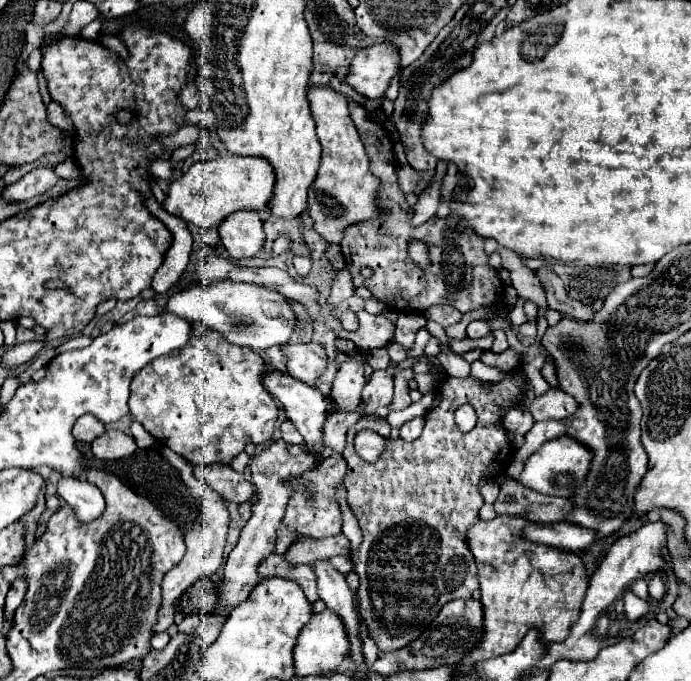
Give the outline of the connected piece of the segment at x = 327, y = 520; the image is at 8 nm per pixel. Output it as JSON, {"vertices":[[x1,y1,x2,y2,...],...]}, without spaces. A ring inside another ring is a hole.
{"vertices":[[332,453,330,457,326,457,320,465,318,471,314,473,306,473,304,477,298,477,294,481,294,495,288,503,284,521,280,523,278,529,278,537,276,537,276,553,284,553,298,537,312,537,312,539,322,539,322,537,332,537,332,535,340,535,342,533,342,511,340,511,340,503,336,501,334,493,336,493,336,485,344,483,348,465,344,461,344,457,340,453],[310,485,314,491,312,499,306,499,302,493,302,487]]}

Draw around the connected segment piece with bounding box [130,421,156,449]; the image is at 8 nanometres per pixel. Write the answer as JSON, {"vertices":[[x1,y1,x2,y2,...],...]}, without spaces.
{"vertices":[[136,421,130,425,130,433,136,439,138,449,148,449,148,447,154,447,156,445,156,439,140,423,136,423]]}

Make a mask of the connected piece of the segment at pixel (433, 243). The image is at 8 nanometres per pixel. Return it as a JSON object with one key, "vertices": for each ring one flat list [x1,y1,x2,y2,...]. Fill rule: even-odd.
{"vertices":[[348,99,348,105,350,105,350,115,366,145,366,153,370,157,370,171,380,179,380,205,386,209,386,217,380,217,378,221,356,223,344,231,340,247,346,259,346,267,352,275,354,287,366,285,376,299,380,299,384,305,392,309,396,307,396,309,424,311,432,305,446,303,462,313,468,313,484,305,502,307,500,295,504,291,500,275,496,269,488,265,488,255,484,253,482,237,476,233,472,233,470,237,468,233,458,231,458,227,452,225,450,219,440,219,440,217,432,217,428,223,412,227,410,217,414,213,408,207,402,189,398,187,398,175,396,175,398,165,394,163,392,139,384,135,382,125,368,119,368,111,364,105,352,99],[410,239,420,239,430,247,430,259,432,259,430,269,422,271,410,261,410,257,406,255,406,243],[362,267,370,267,374,271,372,279,368,281,356,279]]}

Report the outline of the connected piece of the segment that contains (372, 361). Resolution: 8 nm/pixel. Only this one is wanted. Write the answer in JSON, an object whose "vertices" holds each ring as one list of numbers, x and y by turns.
{"vertices":[[386,347,372,350,369,356,370,358,367,360,367,362,370,364,374,371,388,368,390,357]]}

